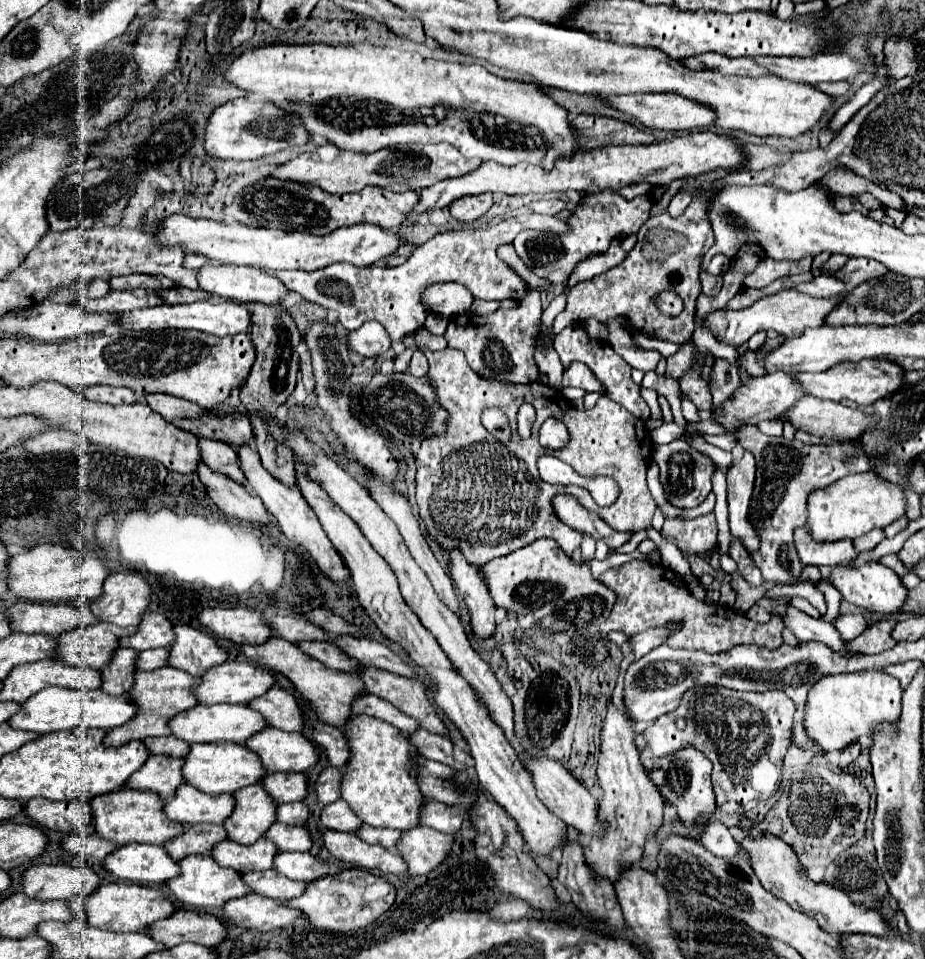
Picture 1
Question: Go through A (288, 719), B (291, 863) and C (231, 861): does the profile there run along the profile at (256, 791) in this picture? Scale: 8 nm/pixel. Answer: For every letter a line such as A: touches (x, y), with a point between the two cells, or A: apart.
A: apart
B: apart
C: touches (242, 843)

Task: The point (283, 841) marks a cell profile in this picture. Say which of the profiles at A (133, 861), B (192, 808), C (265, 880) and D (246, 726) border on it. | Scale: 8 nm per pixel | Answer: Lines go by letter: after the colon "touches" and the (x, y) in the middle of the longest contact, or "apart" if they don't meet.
A: apart
B: apart
C: apart
D: apart

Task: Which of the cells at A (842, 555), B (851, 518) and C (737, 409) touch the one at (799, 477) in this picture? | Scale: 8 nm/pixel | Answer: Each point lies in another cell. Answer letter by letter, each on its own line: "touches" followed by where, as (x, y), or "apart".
A: touches (795, 546)
B: touches (824, 487)
C: touches (744, 427)

